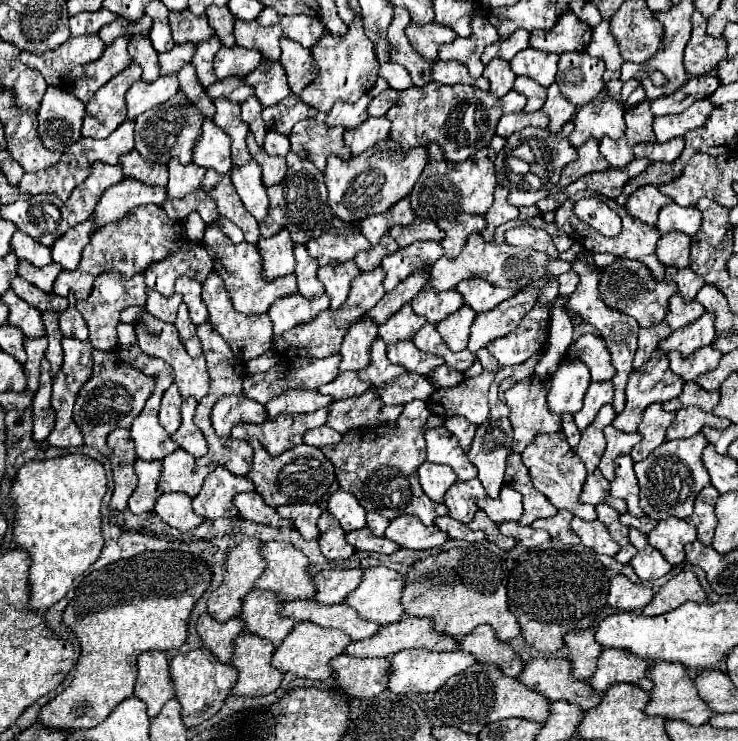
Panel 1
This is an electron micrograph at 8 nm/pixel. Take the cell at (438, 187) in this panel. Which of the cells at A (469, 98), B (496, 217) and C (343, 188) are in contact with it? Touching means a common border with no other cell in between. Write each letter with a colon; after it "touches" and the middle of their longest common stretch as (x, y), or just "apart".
A: touches (454, 162)
B: touches (492, 202)
C: touches (421, 172)

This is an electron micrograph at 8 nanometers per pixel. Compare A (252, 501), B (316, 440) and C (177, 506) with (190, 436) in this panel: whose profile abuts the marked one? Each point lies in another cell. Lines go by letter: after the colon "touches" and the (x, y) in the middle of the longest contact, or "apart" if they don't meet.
A: apart
B: apart
C: apart

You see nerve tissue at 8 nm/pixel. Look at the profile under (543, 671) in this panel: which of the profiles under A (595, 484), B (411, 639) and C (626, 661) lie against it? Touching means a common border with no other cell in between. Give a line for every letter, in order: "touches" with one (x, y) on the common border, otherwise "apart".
A: apart
B: apart
C: touches (593, 688)

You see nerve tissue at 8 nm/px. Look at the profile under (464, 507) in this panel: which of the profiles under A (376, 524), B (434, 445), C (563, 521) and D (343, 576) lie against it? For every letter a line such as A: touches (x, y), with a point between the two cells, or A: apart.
A: apart
B: touches (466, 480)
C: apart
D: apart

